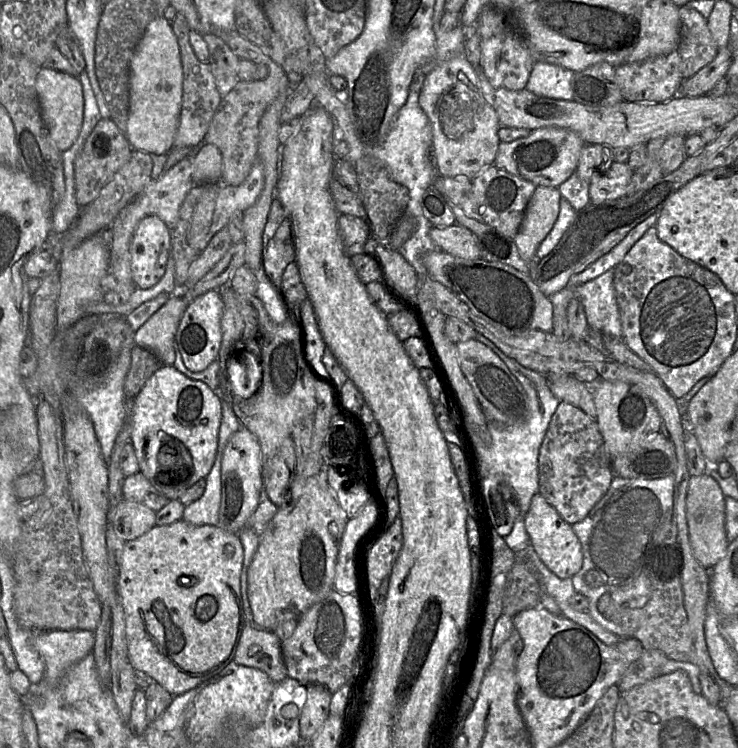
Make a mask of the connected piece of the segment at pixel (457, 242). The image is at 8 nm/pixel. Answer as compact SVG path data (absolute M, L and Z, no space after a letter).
M457 223L444 228L432 227L429 235L436 249L463 259L481 258L473 233Z

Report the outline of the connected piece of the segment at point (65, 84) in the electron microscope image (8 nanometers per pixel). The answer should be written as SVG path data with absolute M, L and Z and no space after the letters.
M42 67L36 80L36 92L48 135L55 147L63 153L74 144L81 129L84 114L82 84L77 76Z

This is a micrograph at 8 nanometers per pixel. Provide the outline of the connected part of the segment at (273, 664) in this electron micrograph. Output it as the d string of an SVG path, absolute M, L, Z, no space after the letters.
M247 616L232 660L239 665L263 671L274 682L280 682L288 676L279 638L273 631L247 622Z

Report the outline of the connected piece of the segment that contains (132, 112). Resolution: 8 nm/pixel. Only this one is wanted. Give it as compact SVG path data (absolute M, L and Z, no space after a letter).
M163 16L151 21L137 45L130 63L130 97L126 137L133 149L167 155L173 148L178 128L183 68L177 38Z

